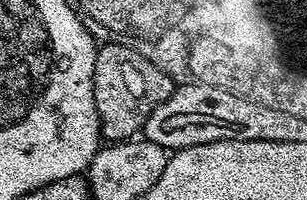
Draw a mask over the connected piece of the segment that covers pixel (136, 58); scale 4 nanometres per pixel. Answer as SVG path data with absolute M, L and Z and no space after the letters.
M102 43L97 49L93 68L93 96L97 106L100 133L110 142L136 137L147 121L147 114L161 101L168 101L175 83L143 55L121 44Z

